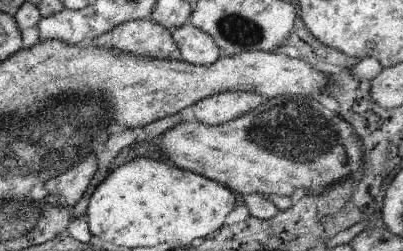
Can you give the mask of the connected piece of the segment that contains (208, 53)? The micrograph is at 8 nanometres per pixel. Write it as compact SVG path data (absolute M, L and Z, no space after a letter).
M190 22L172 30L172 40L178 46L182 62L192 66L210 66L218 60L218 46L214 44L212 36Z

